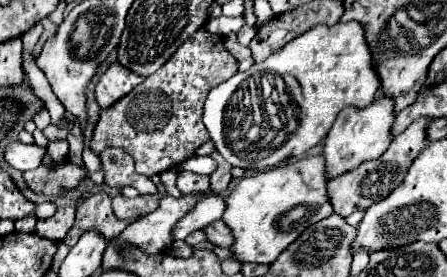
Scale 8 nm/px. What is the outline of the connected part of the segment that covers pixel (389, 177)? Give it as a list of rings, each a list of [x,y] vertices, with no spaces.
[[[419,117],[415,119],[401,135],[393,139],[389,149],[375,161],[363,161],[359,167],[335,177],[329,181],[329,193],[331,193],[331,203],[335,213],[341,217],[349,217],[353,211],[359,209],[369,209],[373,203],[385,199],[407,175],[413,159],[419,155],[419,151],[425,149],[427,145],[427,125],[431,123],[431,117]]]

